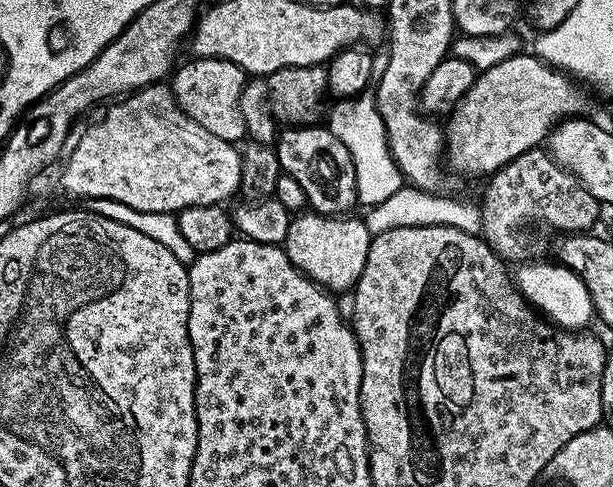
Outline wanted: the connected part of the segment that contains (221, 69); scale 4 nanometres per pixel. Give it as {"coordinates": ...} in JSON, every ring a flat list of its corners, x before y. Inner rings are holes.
{"coordinates":[[199,58,190,61,186,70,178,69,172,79,172,93,182,110,186,110,196,122,203,124,207,132,219,136,219,140,227,140,234,144,247,134,247,118,245,122,245,81,247,75,235,64,218,58]]}

